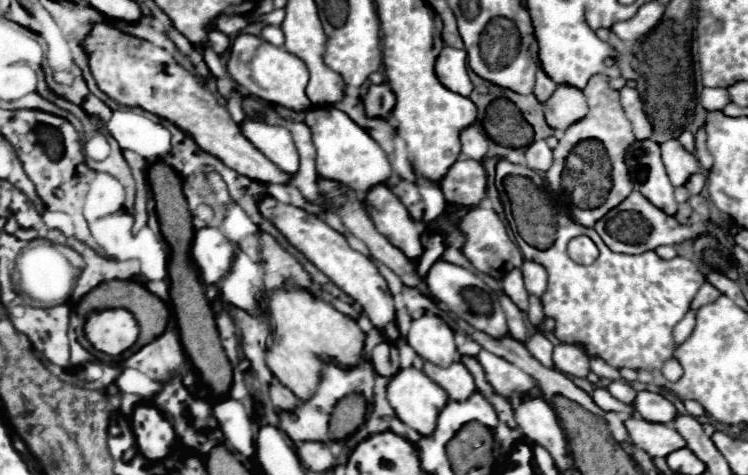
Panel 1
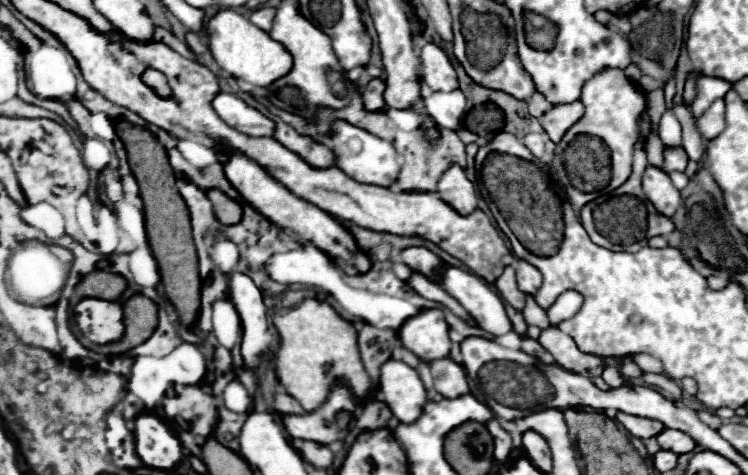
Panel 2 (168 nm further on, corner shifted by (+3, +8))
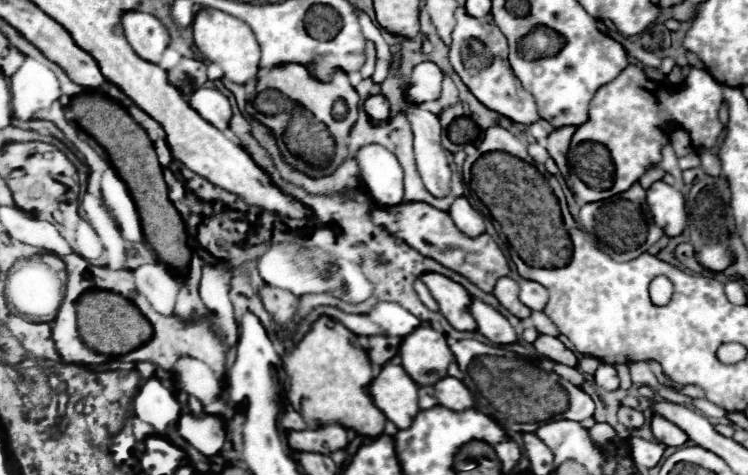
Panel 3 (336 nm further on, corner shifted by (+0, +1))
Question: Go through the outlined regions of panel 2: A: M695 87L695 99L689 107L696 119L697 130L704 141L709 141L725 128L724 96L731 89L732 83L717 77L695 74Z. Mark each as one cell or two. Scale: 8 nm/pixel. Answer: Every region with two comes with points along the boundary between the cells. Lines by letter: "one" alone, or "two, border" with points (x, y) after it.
A: two, border (723, 98), (718, 98), (696, 119)

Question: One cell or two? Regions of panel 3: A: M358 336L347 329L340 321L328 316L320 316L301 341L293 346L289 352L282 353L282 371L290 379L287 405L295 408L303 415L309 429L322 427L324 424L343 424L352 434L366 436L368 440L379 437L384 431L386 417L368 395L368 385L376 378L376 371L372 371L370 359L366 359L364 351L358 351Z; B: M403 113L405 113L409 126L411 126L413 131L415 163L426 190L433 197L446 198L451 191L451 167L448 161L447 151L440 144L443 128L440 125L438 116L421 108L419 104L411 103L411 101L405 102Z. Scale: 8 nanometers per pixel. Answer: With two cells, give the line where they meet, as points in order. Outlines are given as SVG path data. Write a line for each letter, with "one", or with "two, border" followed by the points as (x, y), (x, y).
A: one
B: one

